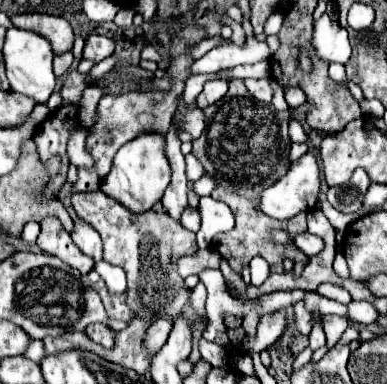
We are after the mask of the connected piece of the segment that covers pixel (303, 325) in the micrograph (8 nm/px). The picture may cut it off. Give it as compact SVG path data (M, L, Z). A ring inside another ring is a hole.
M300 300L294 304L294 312L296 312L296 324L298 324L298 330L302 334L310 334L310 328L312 328L312 314L308 312L306 304Z

